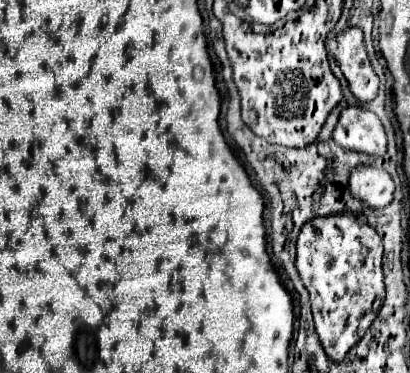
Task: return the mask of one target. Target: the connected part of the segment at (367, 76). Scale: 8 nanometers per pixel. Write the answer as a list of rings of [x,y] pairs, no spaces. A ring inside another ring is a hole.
[[[348,27],[338,37],[336,61],[350,85],[350,91],[360,103],[368,103],[378,93],[378,77],[368,61],[362,31],[356,27]]]

